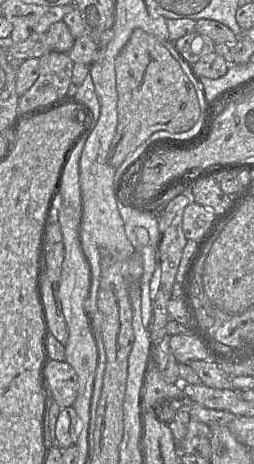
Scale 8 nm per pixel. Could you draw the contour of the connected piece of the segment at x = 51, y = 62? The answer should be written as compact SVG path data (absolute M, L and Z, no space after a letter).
M52 49L40 57L37 80L20 96L19 118L43 111L67 99L73 64L69 54Z

